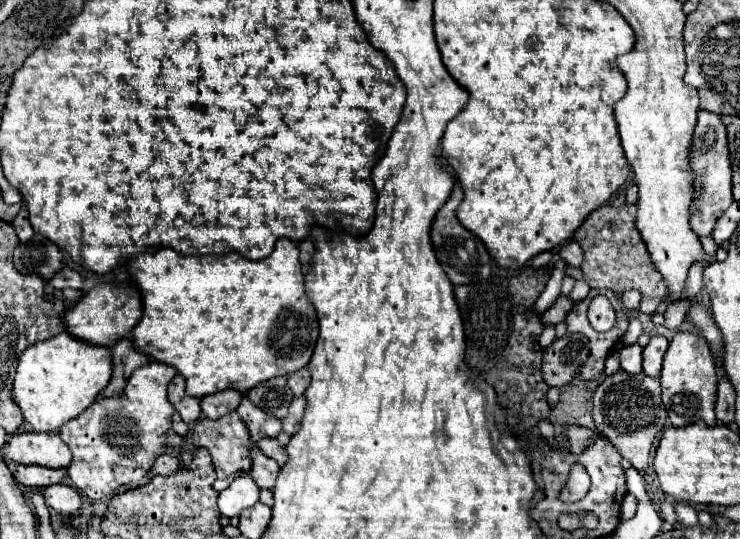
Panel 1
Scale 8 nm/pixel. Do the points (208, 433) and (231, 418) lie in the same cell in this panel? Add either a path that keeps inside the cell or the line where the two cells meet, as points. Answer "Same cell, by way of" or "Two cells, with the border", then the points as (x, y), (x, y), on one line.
Same cell, by way of (219, 426)

